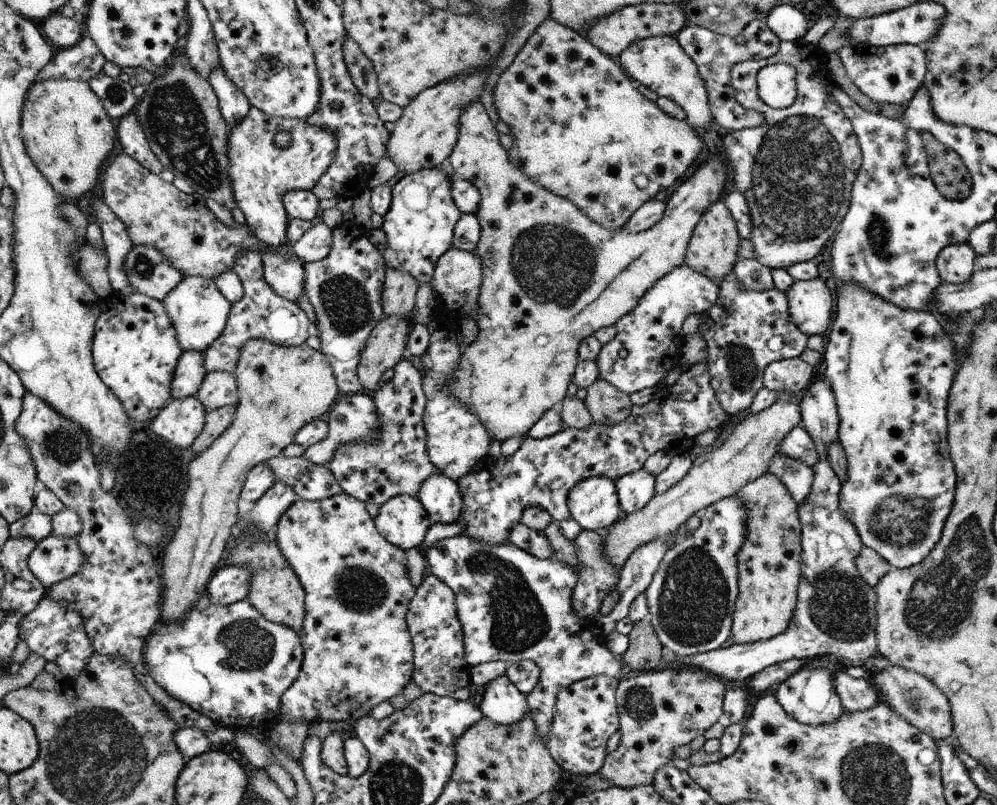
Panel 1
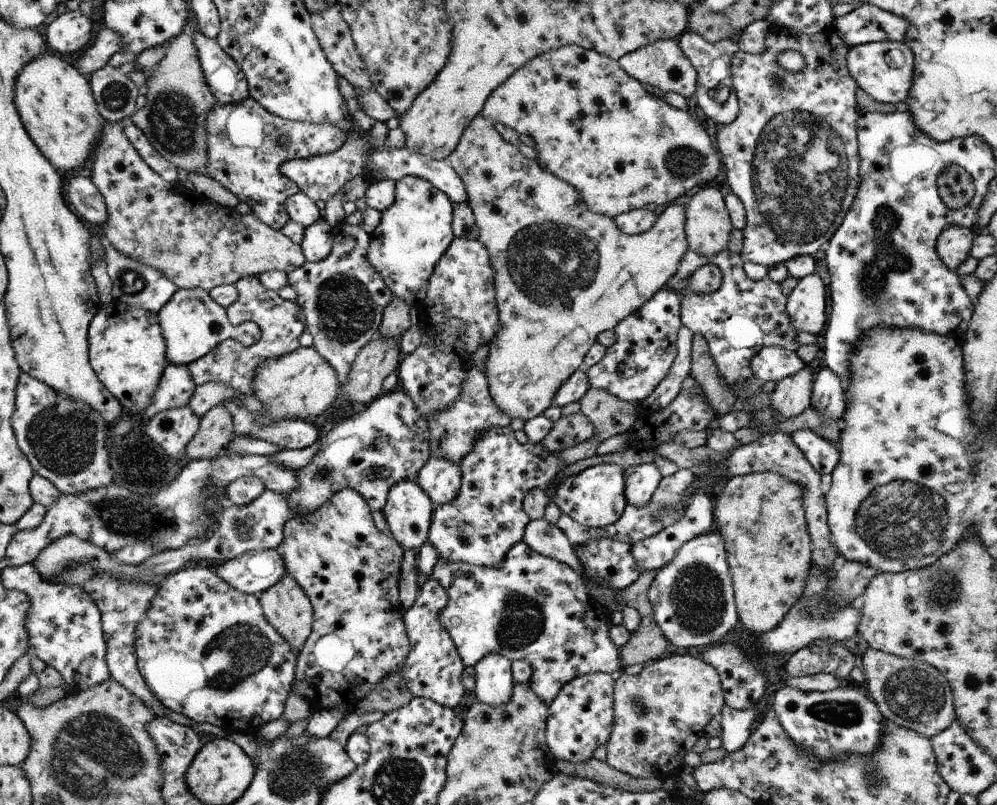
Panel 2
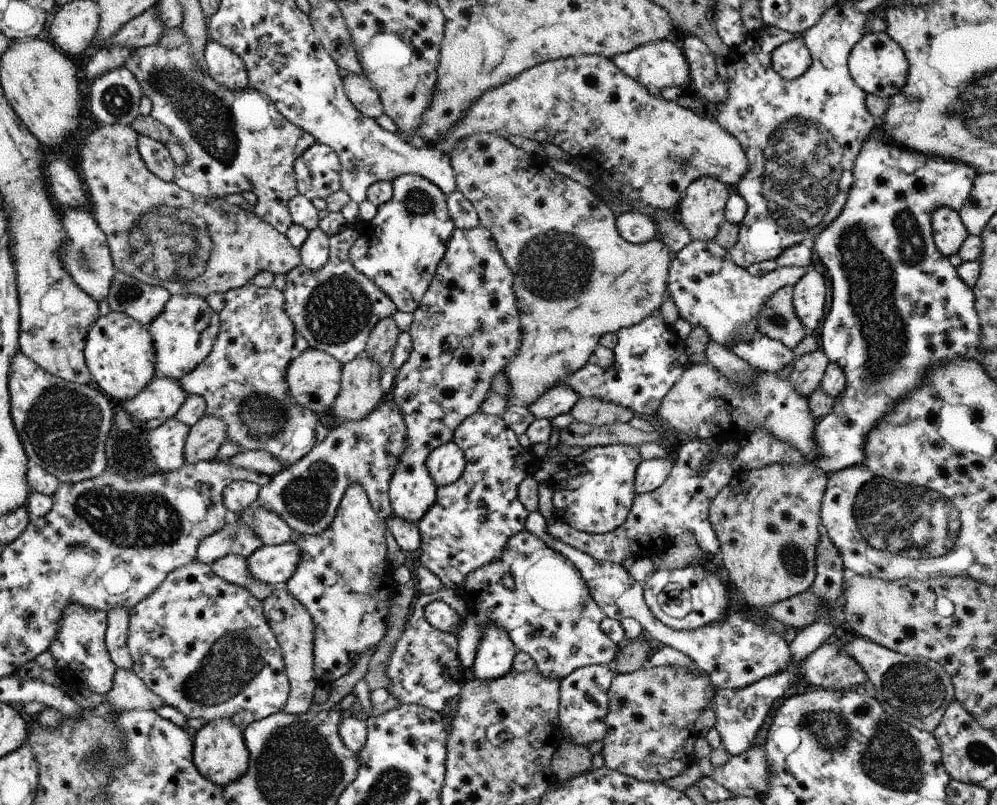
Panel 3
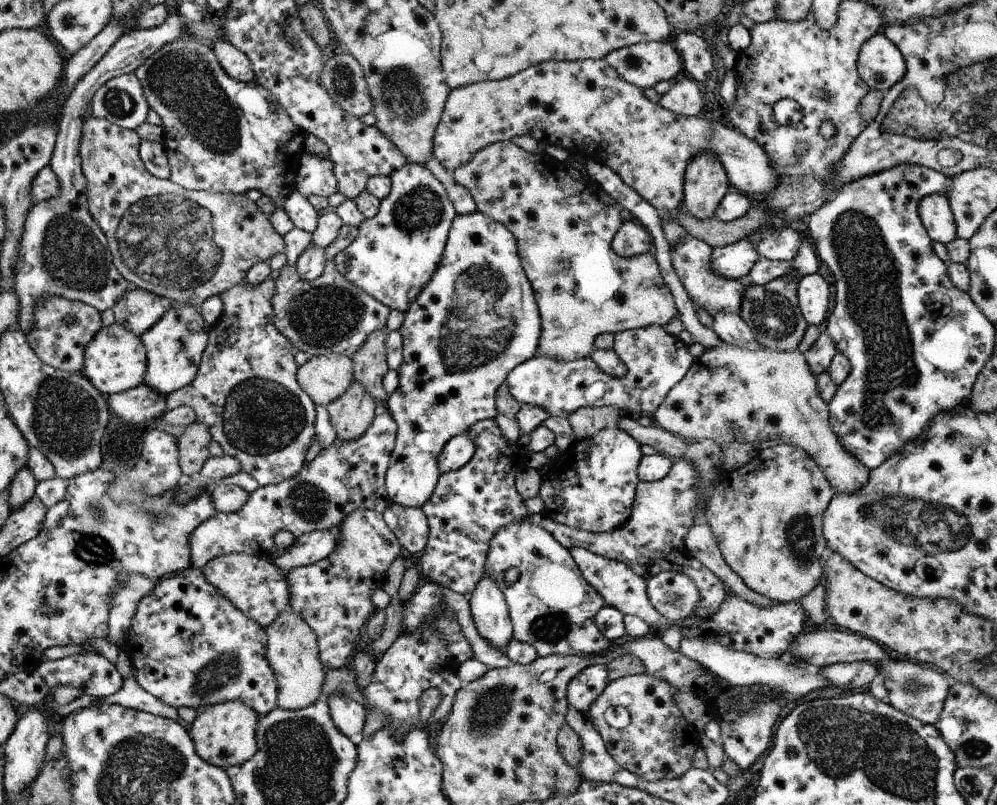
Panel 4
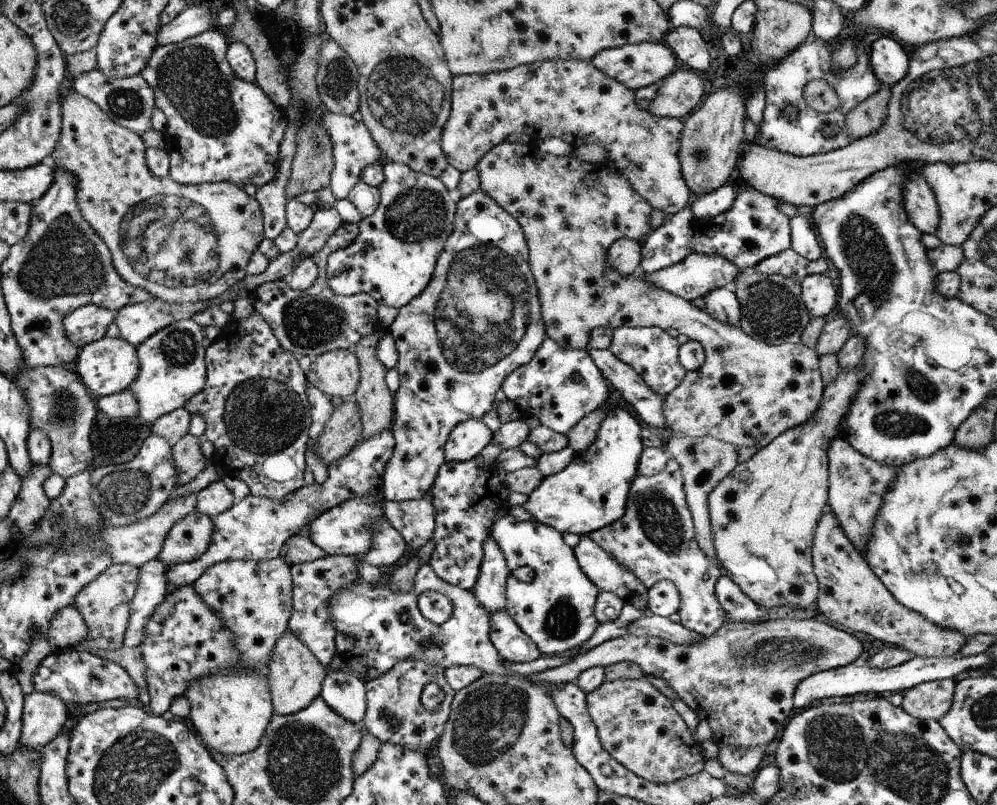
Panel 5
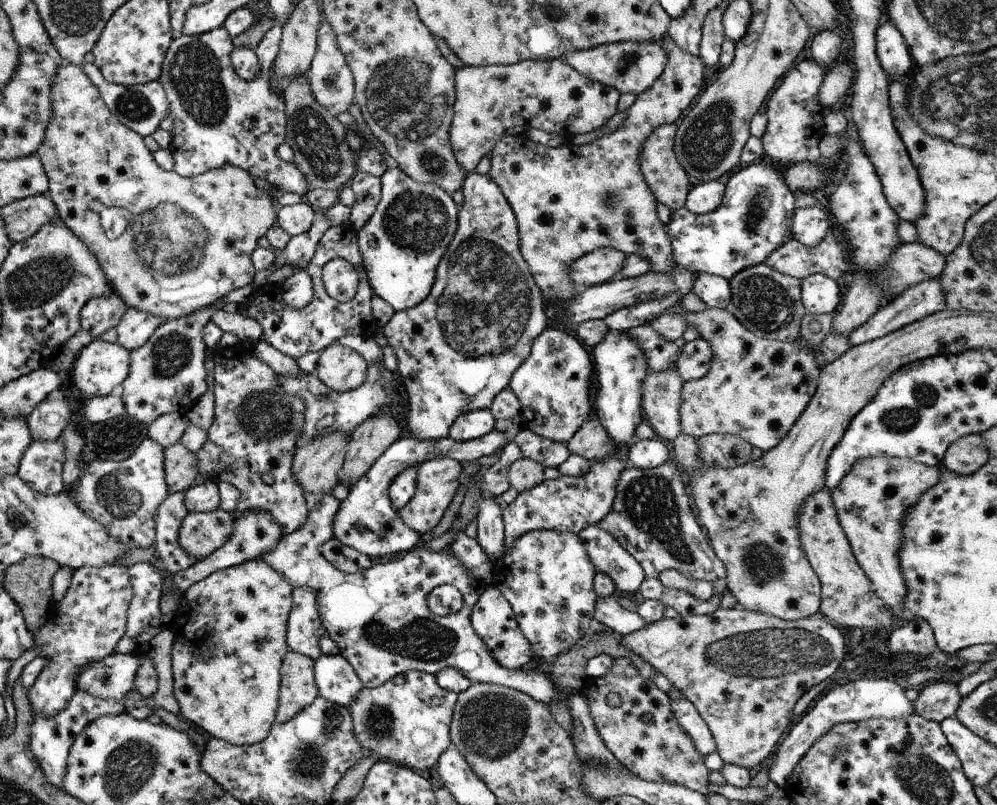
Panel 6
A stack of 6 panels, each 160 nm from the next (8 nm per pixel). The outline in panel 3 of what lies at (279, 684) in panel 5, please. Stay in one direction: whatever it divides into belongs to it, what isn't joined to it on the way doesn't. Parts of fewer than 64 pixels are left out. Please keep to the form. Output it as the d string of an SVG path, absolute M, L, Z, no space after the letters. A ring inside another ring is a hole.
M279 586L263 600L265 614L269 616L269 610L276 608L281 610L284 618L280 622L269 620L272 630L278 638L279 645L284 654L288 678L290 678L291 690L287 704L284 705L283 711L289 715L299 715L306 713L308 708L313 704L313 694L315 689L314 671L313 671L313 634L314 621L308 609L287 589Z

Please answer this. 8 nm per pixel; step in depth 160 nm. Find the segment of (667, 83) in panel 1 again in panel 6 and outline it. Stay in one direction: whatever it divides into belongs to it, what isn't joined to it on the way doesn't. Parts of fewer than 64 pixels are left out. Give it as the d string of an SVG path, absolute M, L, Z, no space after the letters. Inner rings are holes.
M656 42L608 43L595 46L585 51L574 51L561 57L570 66L573 66L580 74L593 81L616 87L621 94L635 94L646 92L662 76L669 58L666 58L664 50Z

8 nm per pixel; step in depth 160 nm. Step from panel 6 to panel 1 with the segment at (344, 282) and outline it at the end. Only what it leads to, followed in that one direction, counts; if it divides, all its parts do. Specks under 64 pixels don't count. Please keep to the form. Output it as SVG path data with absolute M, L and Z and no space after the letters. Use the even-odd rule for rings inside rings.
M440 166L433 169L422 169L415 173L399 175L392 181L392 198L390 210L383 216L384 224L381 228L387 236L387 249L383 252L385 268L390 267L408 271L419 282L419 286L432 282L435 266L444 253L454 245L454 230L462 216L453 198L453 182L449 174Z

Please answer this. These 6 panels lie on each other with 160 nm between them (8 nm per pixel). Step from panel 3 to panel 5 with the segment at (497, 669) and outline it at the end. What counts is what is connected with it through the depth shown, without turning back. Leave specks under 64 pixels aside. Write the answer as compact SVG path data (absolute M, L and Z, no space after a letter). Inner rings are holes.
M490 534L483 545L483 563L479 580L472 590L480 606L488 610L489 616L492 612L498 612L500 608L506 609L506 578L509 575L504 554Z

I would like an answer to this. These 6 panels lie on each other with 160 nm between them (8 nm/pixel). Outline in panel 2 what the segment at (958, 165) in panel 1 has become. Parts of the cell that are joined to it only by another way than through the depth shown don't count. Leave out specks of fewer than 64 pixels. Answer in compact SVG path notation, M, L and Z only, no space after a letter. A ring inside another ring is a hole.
M951 164L938 174L936 181L942 202L951 209L966 206L974 196L975 186L970 173L961 166Z

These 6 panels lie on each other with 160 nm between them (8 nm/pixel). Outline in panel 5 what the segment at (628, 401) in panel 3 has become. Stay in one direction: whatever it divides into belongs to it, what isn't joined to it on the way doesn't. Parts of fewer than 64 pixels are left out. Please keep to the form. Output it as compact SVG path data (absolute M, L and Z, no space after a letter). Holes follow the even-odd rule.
M624 327L614 333L613 351L619 359L634 368L637 374L662 398L673 393L687 375L683 364L679 362L681 345L659 327ZM546 338L535 358L507 377L500 394L510 400L528 421L566 435L590 412L606 402L610 390L586 350L563 348L552 338Z

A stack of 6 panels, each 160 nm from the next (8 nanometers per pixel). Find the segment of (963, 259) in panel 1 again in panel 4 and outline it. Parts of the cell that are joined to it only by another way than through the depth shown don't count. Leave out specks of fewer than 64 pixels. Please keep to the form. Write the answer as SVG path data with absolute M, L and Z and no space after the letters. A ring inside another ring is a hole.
M932 192L924 197L920 201L918 212L933 242L947 245L957 238L956 221L945 195Z

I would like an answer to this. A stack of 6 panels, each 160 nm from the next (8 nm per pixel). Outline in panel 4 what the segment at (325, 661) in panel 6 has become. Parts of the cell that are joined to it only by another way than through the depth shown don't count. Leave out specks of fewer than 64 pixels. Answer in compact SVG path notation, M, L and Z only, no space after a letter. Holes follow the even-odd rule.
M335 695L327 699L335 725L351 740L361 738L366 726L366 707L348 696Z

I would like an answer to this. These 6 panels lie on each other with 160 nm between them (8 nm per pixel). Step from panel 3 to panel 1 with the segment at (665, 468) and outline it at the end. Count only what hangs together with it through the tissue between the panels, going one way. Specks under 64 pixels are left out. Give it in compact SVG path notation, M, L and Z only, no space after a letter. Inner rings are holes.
M643 468L616 480L622 514L627 515L643 509L656 496L655 482L656 477Z

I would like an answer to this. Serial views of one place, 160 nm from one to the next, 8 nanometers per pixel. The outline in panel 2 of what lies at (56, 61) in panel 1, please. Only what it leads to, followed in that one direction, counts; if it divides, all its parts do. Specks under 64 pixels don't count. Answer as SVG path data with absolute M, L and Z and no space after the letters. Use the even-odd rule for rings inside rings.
M101 29L88 48L84 48L78 58L72 59L72 66L80 74L88 76L109 64L109 58L116 52L123 50L121 36L109 29Z

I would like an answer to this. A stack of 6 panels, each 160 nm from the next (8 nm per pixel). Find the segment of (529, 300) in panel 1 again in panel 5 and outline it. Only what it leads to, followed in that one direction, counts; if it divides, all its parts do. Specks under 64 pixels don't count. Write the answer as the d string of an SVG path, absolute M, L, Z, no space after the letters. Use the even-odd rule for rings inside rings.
M503 141L498 144L495 149L490 150L479 162L475 168L478 170L478 178L480 178L480 189L486 192L490 198L494 198L496 202L500 204L516 220L520 222L524 235L527 236L528 248L530 250L530 266L531 271L534 272L536 287L539 290L539 302L542 304L543 320L546 326L547 338L552 338L554 342L558 342L563 348L572 348L572 350L584 349L588 346L588 342L591 339L592 330L596 328L610 328L614 331L618 331L622 326L624 327L659 327L666 331L668 328L676 329L680 335L686 335L690 341L697 341L702 344L704 351L706 352L707 360L704 362L704 366L700 366L700 370L694 370L694 372L687 372L686 377L683 379L683 383L671 394L668 394L664 399L664 418L666 418L666 424L668 424L669 432L676 435L684 435L688 437L708 437L724 440L734 444L736 447L755 447L758 449L764 449L764 446L771 444L778 436L781 436L786 430L791 430L794 426L800 426L804 424L806 420L810 420L818 406L820 406L820 400L823 398L824 386L823 378L819 370L819 355L815 349L805 346L803 343L799 344L782 344L771 345L761 342L759 339L751 338L746 331L742 330L739 325L732 326L732 324L724 324L724 322L718 322L716 318L712 318L705 309L700 309L700 306L696 306L694 302L688 302L652 282L646 280L647 273L644 270L638 270L634 274L620 274L618 270L612 268L610 260L608 260L608 252L612 248L612 244L622 238L630 238L630 240L636 240L643 243L649 239L653 229L650 227L650 215L652 212L652 206L632 188L632 184L628 182L628 178L623 176L616 170L615 167L608 163L594 163L589 165L587 162L578 160L578 158L572 158L570 164L566 162L568 158L560 158L560 156L552 155L551 153L536 152L532 150L530 146L526 144L506 144ZM841 436L834 438L832 444L828 446L828 463L830 464L828 508L834 512L842 531L847 534L855 549L863 555L874 534L872 528L876 526L876 518L879 517L884 494L890 492L888 486L896 478L898 466L886 466L880 462L874 462L856 451Z

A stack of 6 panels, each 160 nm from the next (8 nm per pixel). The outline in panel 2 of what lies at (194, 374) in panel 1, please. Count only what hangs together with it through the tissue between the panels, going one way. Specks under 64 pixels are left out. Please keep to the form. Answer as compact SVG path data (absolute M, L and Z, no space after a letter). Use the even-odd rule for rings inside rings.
M169 364L151 406L142 411L152 418L165 410L180 408L189 404L198 386L186 365Z

